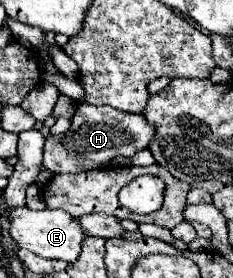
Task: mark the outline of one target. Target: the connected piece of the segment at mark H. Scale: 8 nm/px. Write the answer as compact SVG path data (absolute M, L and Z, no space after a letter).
M87 102L77 104L77 112L73 116L71 128L67 130L67 138L49 136L45 140L43 150L43 166L53 174L77 174L93 168L111 166L111 162L119 156L133 156L135 152L149 146L153 138L153 126L145 122L143 114L129 114L109 106L91 106Z

